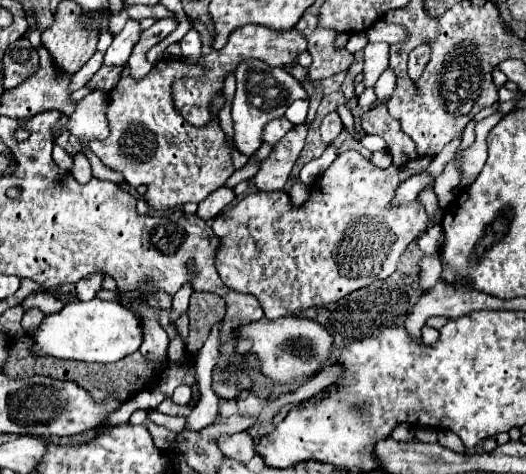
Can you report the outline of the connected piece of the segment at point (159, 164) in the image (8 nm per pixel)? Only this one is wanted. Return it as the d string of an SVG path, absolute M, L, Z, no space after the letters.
M162 59L142 79L134 79L130 75L122 77L118 81L118 85L108 93L106 119L108 119L110 135L102 141L98 141L98 139L88 141L92 153L106 167L122 173L124 181L130 187L138 189L140 185L146 185L144 199L146 199L148 207L154 209L154 211L176 209L176 207L180 207L184 203L190 203L190 201L200 203L212 191L222 187L224 181L234 173L234 167L232 167L232 161L230 161L230 153L234 151L234 147L226 145L224 131L220 129L220 123L214 119L214 121L208 123L208 127L192 127L182 119L182 115L172 105L172 97L170 97L172 81L182 77L182 75L192 77L192 75L202 75L202 73L204 73L202 67L188 67L188 63L184 63L184 61Z

